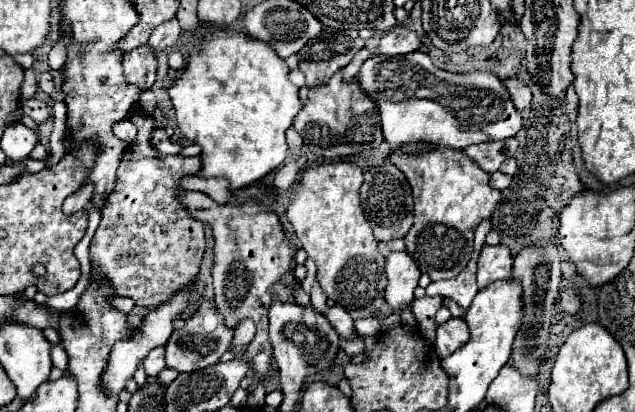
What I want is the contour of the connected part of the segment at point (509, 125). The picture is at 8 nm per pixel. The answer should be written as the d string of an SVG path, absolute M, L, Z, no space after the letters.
M412 51L408 55L374 55L366 59L356 75L356 83L364 87L364 93L374 99L380 119L382 119L382 133L384 139L398 147L402 143L412 141L426 141L436 143L440 147L464 149L474 143L482 141L502 141L514 137L522 127L522 117L514 109L506 87L494 73L468 73L468 75L454 75L448 71L438 69L432 59L422 51Z

